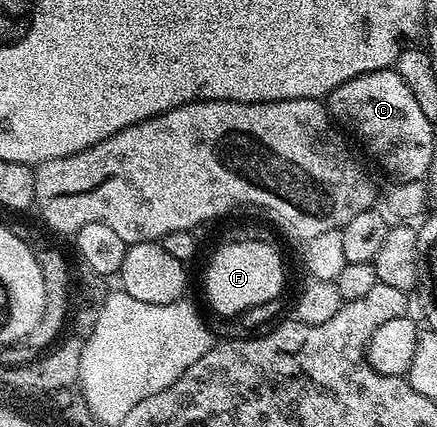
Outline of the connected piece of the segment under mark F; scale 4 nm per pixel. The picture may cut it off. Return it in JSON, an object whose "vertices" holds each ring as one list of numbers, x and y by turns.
{"vertices":[[228,240,226,244,212,255,203,281,212,311,223,317,235,317,246,309,277,300,283,289,283,257,271,246,272,242]]}

